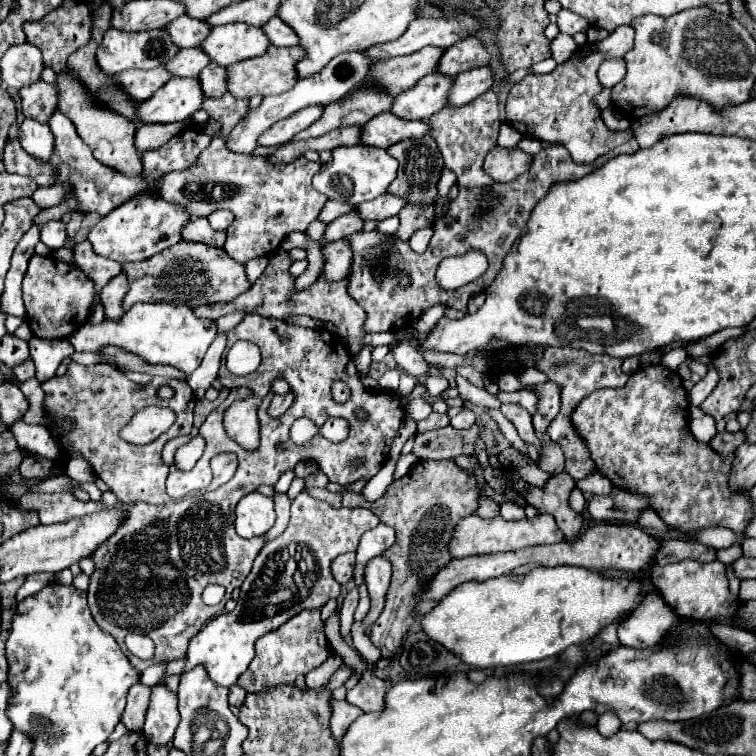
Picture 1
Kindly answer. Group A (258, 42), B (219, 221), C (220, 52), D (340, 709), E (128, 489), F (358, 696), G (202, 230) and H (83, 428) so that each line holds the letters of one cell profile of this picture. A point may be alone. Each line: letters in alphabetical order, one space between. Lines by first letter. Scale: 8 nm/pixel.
A C
B
D
E H
F
G

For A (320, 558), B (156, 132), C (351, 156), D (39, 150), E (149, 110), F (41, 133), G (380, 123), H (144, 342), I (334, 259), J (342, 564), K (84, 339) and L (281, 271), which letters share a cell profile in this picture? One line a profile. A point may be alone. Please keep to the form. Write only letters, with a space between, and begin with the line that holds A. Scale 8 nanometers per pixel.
A
B
C
D F
E
G
H K
I
J
L

